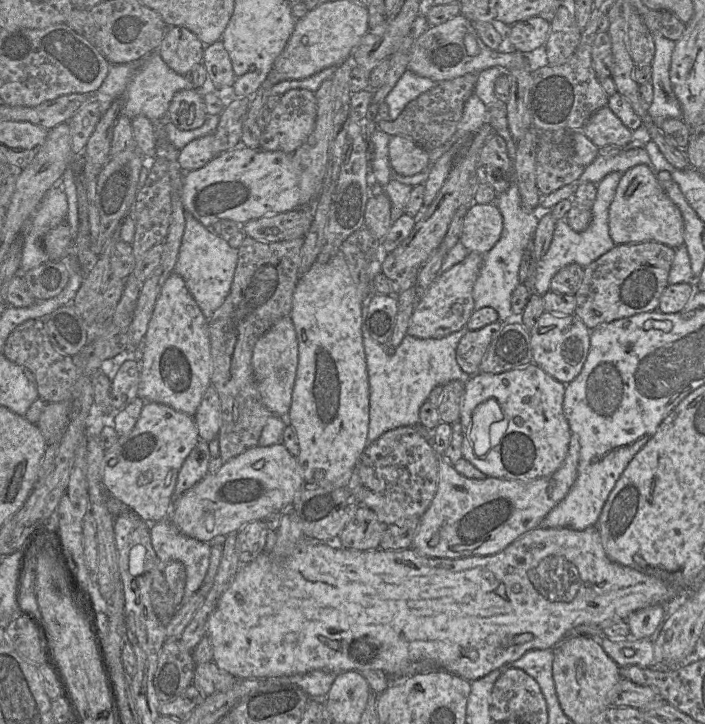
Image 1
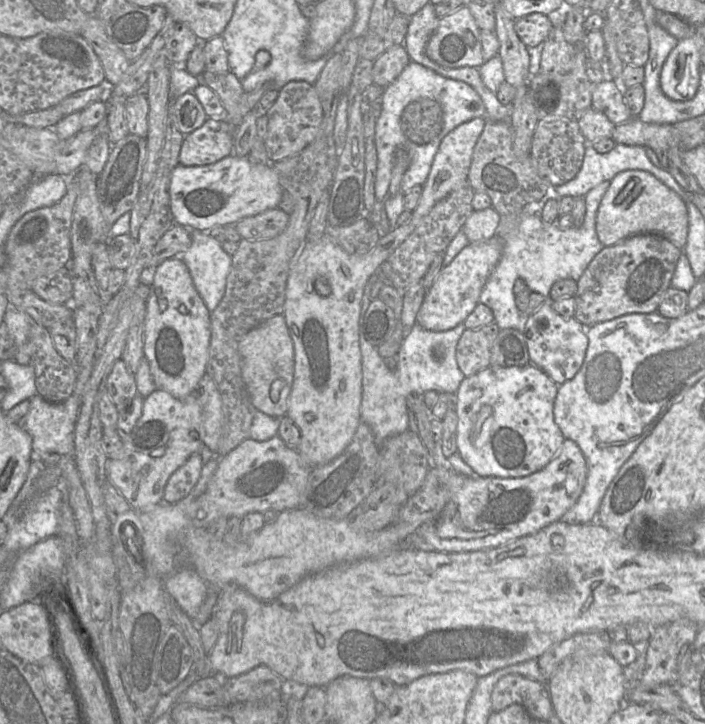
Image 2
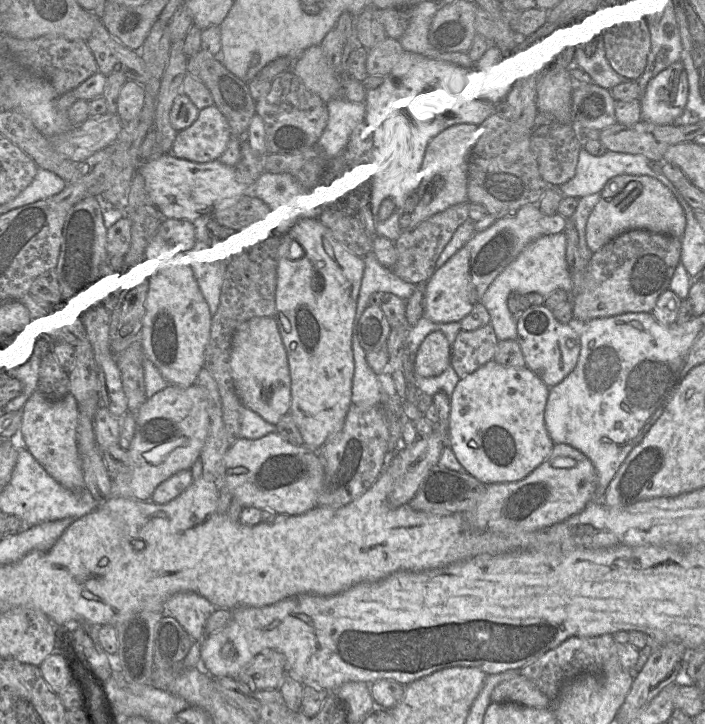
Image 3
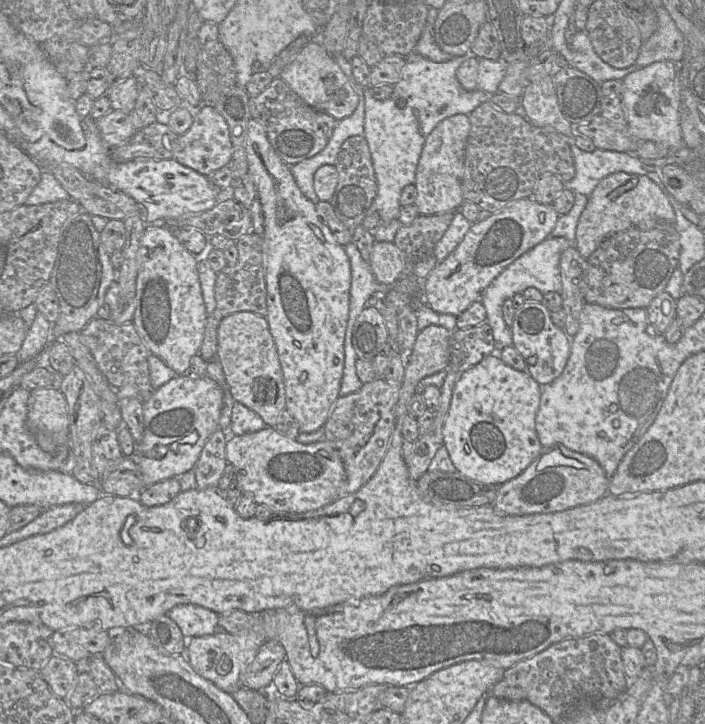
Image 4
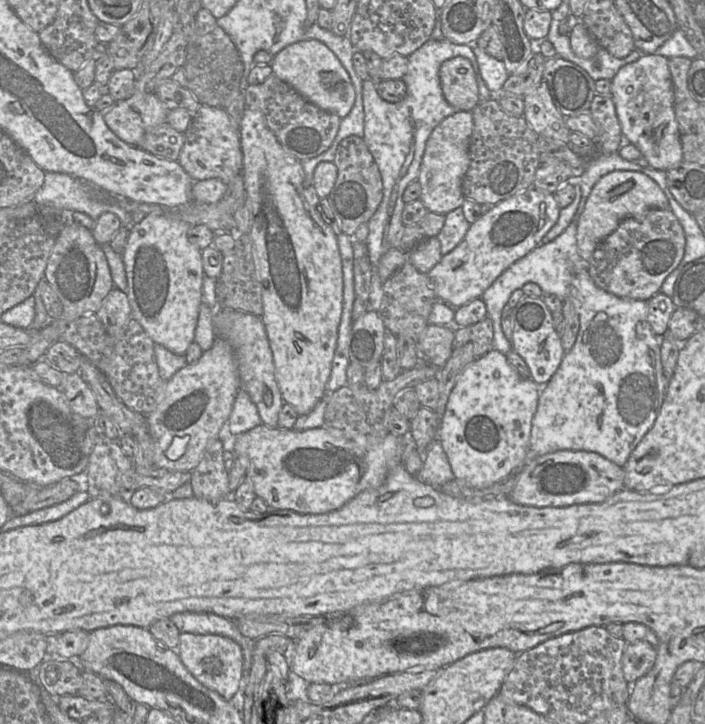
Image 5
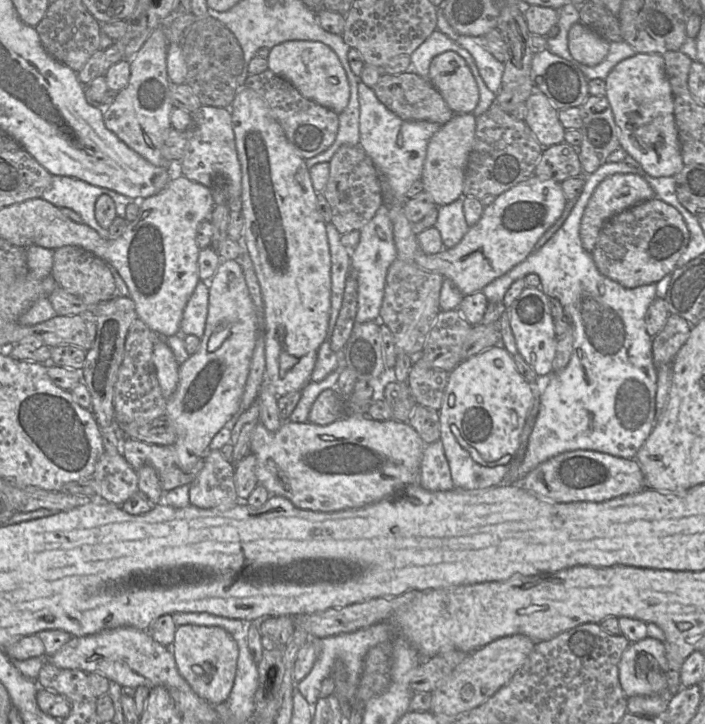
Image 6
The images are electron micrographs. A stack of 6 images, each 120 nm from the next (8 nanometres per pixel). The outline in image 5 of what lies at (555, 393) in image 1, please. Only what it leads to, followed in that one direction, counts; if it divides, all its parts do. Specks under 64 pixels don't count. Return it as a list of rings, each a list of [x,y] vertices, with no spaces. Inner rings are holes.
[[[492,348],[471,362],[458,377],[439,423],[438,440],[455,478],[473,487],[485,488],[502,480],[516,468],[524,467],[530,458],[532,421],[539,396],[539,385],[530,377],[520,376],[502,352]]]

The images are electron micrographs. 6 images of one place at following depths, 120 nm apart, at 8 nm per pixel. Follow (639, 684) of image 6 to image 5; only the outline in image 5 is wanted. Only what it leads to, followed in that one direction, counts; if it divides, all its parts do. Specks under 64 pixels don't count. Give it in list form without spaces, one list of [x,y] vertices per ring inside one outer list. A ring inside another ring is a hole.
[[[646,640],[627,643],[622,657],[622,671],[629,689],[653,667],[657,652]]]

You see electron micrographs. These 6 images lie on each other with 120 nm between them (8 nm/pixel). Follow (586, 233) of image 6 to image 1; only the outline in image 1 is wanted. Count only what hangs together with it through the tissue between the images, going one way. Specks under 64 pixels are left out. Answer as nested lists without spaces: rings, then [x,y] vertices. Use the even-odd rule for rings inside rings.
[[[637,165],[622,174],[609,207],[608,225],[615,245],[655,241],[676,249],[684,243],[684,222],[678,207],[656,179],[656,172]]]

